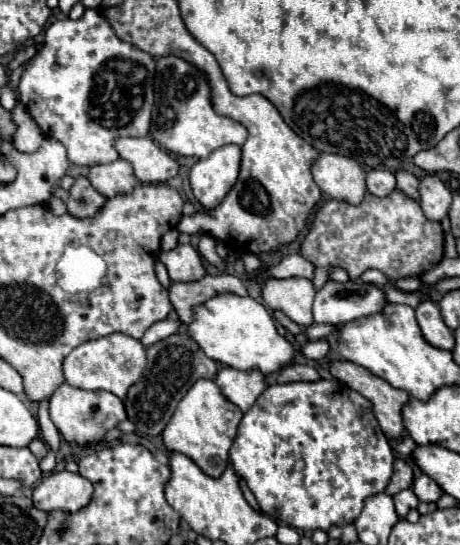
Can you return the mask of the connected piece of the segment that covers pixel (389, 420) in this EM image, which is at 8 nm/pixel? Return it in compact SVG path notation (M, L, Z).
M333 361L329 365L329 371L333 377L349 385L353 391L361 393L373 405L373 415L379 421L381 431L389 439L399 439L405 435L401 421L401 407L409 401L409 395L405 391L391 387L385 379L351 361Z

